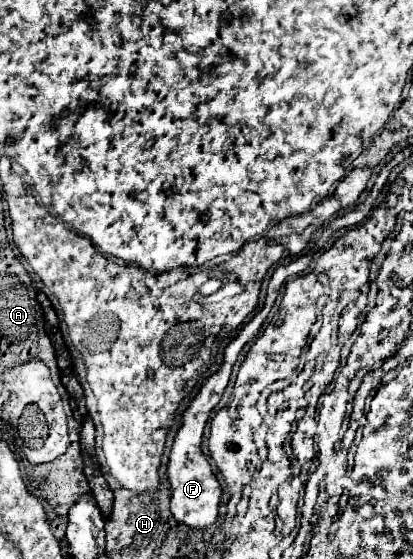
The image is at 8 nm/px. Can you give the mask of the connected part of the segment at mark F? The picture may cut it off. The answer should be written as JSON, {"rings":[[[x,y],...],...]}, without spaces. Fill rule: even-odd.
{"rings":[[[268,292],[263,308],[242,327],[242,331],[238,333],[238,337],[234,341],[228,343],[228,347],[224,349],[224,361],[220,365],[220,369],[208,377],[200,391],[196,393],[196,397],[190,399],[190,405],[186,407],[186,411],[182,413],[182,425],[178,427],[176,431],[176,437],[174,437],[174,443],[172,443],[172,451],[170,451],[170,459],[168,459],[168,481],[170,481],[170,511],[172,515],[178,519],[178,523],[184,523],[188,527],[194,527],[194,529],[204,529],[208,525],[212,525],[216,521],[216,515],[218,515],[218,505],[220,505],[220,483],[216,481],[212,469],[210,469],[210,463],[206,461],[204,453],[202,453],[202,433],[204,433],[204,425],[206,421],[210,419],[210,413],[212,409],[218,405],[226,385],[228,385],[228,379],[230,379],[232,365],[236,363],[242,347],[256,337],[256,333],[262,328],[264,321],[268,317],[275,300],[277,298],[277,292]]]}

